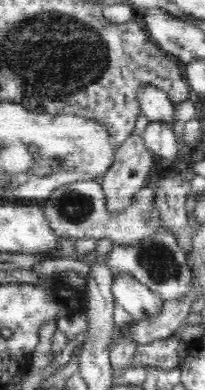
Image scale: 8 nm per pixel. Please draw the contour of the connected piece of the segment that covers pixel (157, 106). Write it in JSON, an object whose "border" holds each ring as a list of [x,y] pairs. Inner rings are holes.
{"border":[[[141,86],[137,91],[137,101],[140,111],[146,115],[149,121],[165,122],[172,124],[174,109],[167,92],[157,86]]]}

